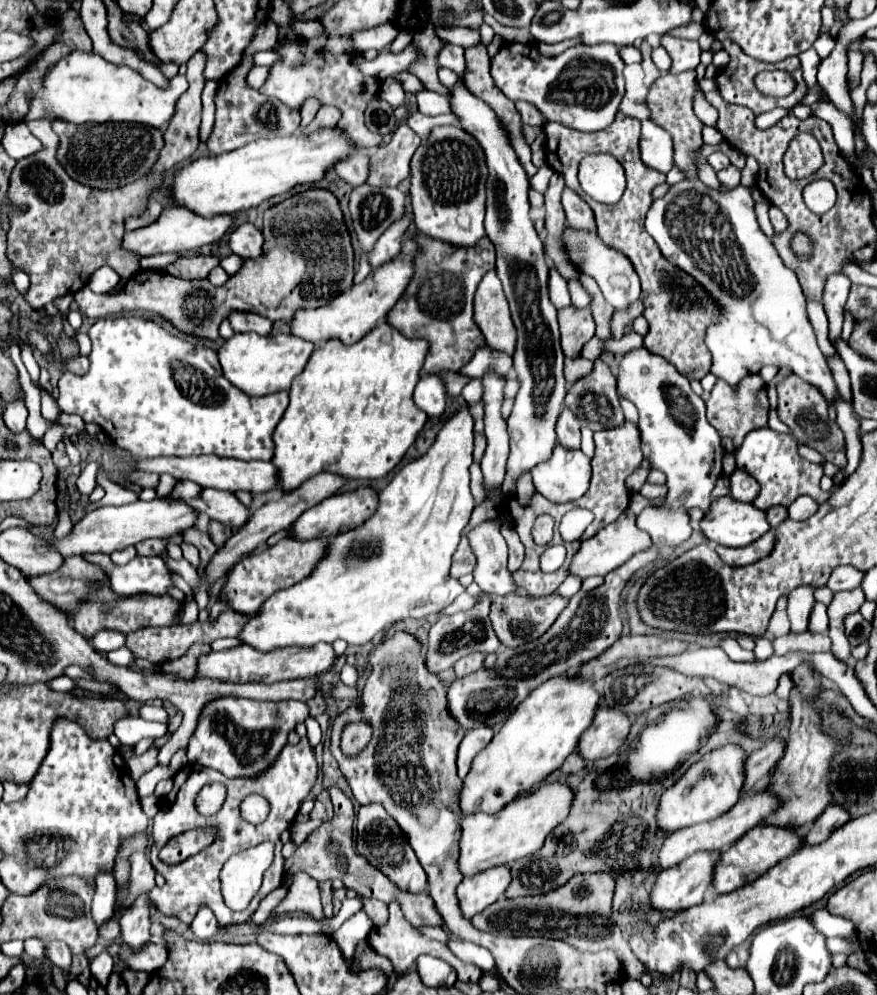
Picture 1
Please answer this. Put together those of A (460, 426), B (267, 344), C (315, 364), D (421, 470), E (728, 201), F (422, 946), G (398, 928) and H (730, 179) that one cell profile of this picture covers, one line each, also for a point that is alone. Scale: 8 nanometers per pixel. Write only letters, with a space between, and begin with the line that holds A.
A D
B
C
E
F G
H

